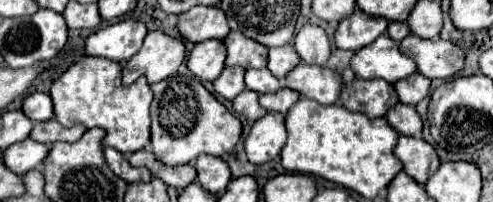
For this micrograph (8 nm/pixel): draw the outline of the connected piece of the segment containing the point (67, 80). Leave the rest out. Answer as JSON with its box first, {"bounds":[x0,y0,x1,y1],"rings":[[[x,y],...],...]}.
{"bounds":[49,56,153,156],"rings":[[[91,56],[81,58],[51,84],[49,94],[55,106],[55,120],[61,126],[69,128],[75,124],[83,124],[85,128],[103,128],[105,138],[101,140],[101,144],[117,148],[123,156],[149,146],[149,104],[153,100],[151,88],[145,78],[137,80],[131,86],[123,86],[119,62]]]}

